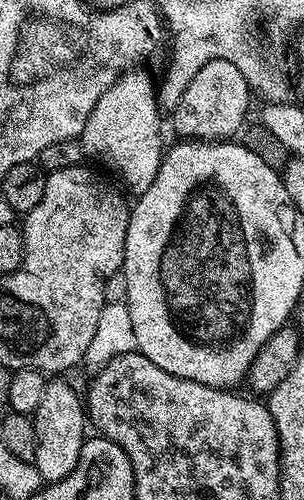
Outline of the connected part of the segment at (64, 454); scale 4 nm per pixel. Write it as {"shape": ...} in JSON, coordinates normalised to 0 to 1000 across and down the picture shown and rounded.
{"shape":[[[174,756],[158,762],[141,780],[141,796],[128,802],[128,812],[102,826],[109,850],[115,852],[115,916],[105,920],[112,936],[128,940],[138,962],[171,964],[220,956],[234,940],[247,940],[247,924],[260,924],[260,900],[280,890],[286,878],[286,816],[270,794],[253,792],[253,784],[214,762],[214,756]]]}

